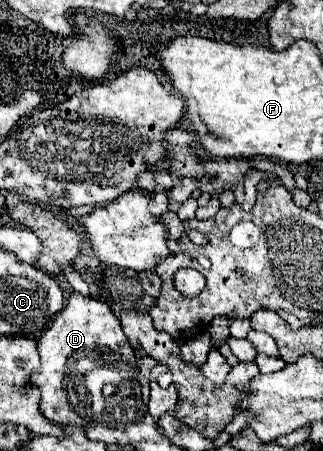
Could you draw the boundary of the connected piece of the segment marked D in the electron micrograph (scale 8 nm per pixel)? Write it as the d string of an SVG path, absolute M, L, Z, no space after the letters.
M73 292L67 306L55 316L49 330L37 340L37 352L41 358L41 368L33 372L31 384L35 384L41 392L39 410L43 416L59 426L77 424L79 428L87 430L93 410L89 406L91 398L85 398L79 392L83 386L85 376L79 372L81 360L93 360L99 356L95 352L133 352L127 336L121 330L119 318L111 312L111 308L97 298L85 298L79 292Z

